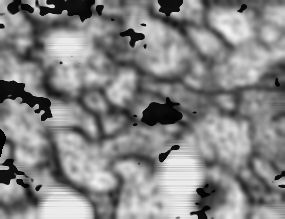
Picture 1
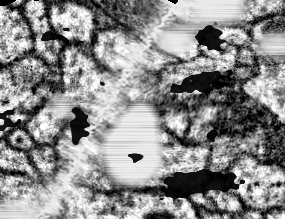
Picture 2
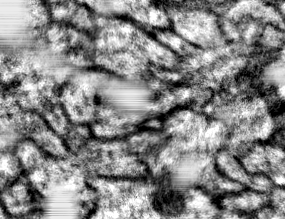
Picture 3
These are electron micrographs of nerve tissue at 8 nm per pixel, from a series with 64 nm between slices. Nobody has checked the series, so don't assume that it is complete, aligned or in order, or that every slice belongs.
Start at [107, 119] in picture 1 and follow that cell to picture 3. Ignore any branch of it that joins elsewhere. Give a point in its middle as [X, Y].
[77, 137]

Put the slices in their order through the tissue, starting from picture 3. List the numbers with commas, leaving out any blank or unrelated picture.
3, 1, 2

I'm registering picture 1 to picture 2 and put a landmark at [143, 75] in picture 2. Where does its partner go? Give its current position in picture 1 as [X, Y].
[191, 62]

